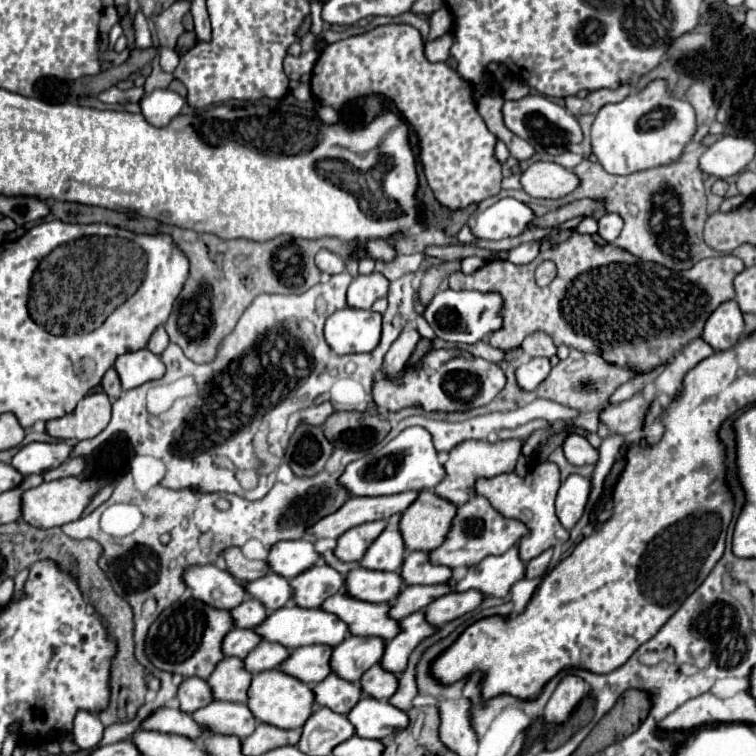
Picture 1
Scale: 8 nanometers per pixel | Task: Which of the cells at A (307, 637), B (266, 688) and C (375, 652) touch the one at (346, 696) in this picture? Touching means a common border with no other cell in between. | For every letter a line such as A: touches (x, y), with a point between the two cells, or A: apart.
A: apart
B: touches (314, 696)
C: touches (344, 678)

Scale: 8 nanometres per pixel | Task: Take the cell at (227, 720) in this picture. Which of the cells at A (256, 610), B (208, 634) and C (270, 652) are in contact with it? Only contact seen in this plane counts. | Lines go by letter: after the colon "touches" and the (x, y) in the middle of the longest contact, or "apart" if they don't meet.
A: apart
B: apart
C: apart

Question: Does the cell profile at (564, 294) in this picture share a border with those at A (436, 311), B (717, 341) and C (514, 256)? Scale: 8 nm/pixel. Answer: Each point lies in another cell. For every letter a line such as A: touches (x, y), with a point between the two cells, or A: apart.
A: touches (486, 292)
B: touches (712, 312)
C: touches (524, 263)

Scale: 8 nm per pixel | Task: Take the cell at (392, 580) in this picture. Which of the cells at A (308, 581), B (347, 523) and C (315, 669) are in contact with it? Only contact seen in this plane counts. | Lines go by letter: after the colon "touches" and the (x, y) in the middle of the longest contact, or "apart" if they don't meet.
A: touches (345, 583)
B: apart
C: apart

